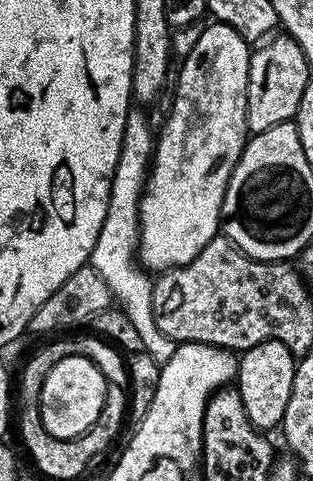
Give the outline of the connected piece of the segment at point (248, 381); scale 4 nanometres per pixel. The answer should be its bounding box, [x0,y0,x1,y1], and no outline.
[236,339,296,433]

